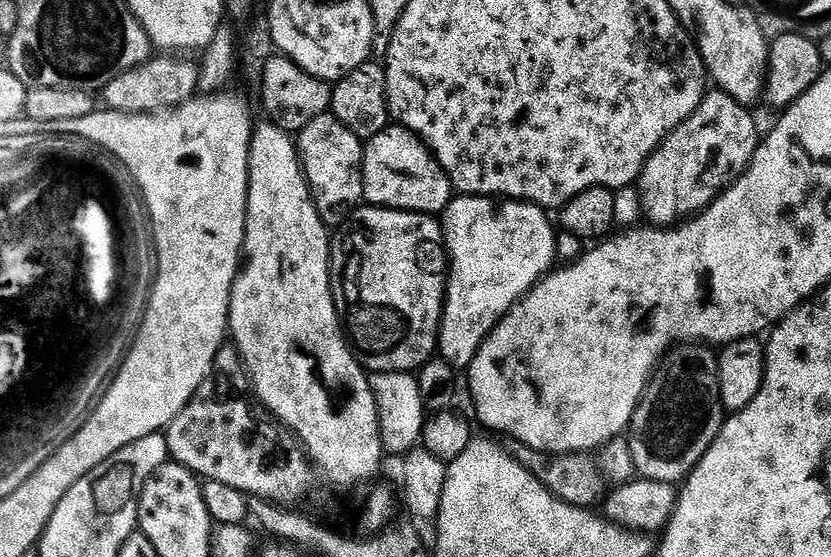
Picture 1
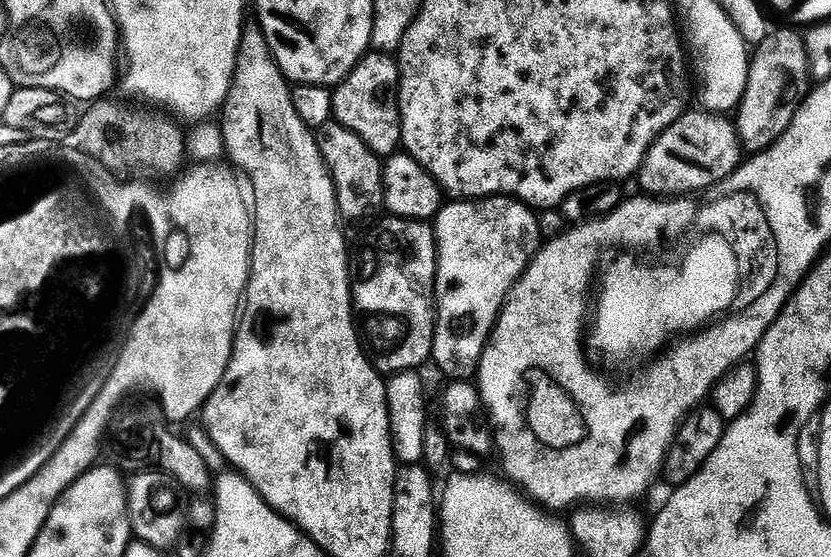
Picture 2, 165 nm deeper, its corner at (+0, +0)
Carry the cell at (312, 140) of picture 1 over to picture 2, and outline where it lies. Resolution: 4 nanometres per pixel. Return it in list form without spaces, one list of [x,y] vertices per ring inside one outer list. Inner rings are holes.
[[[329,122],[323,124],[321,128],[315,129],[316,141],[318,142],[318,150],[322,154],[322,158],[328,167],[328,173],[332,175],[334,182],[334,190],[336,191],[336,208],[340,211],[341,217],[345,221],[360,220],[367,212],[372,212],[375,208],[378,210],[384,208],[384,165],[381,157],[374,154],[374,150],[370,150],[370,146],[366,146],[366,142],[362,142],[362,138],[358,138],[358,134],[354,134],[350,130],[346,130],[346,126]]]

